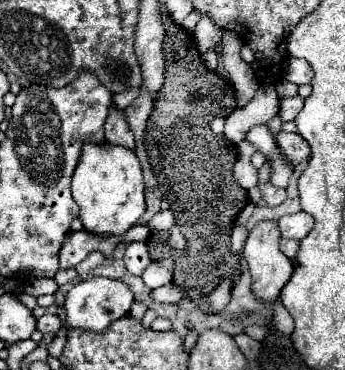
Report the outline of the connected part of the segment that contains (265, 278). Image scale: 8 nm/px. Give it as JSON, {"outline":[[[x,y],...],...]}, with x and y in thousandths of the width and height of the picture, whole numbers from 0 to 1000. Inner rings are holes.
{"outline":[[[759,597],[725,624],[725,635],[713,646],[713,662],[707,662],[707,700],[725,722],[725,749],[730,749],[730,797],[759,819],[800,814],[812,803],[812,786],[835,765],[835,754],[846,743],[846,727],[852,727],[846,705],[806,668],[812,641],[817,635],[812,635],[806,603]]]}

